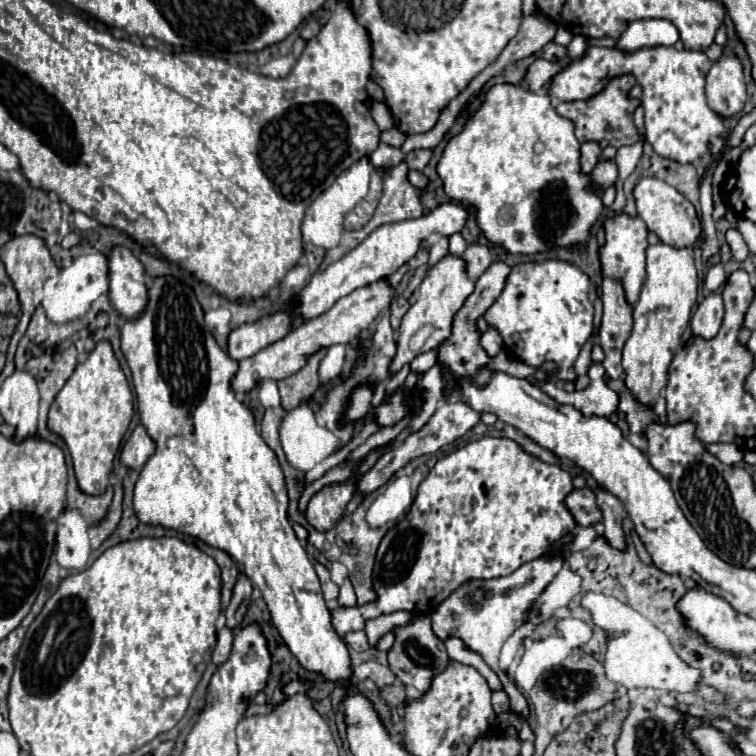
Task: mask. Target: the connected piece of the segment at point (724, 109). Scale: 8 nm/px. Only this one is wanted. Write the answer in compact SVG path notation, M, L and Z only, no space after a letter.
M724 54L706 76L708 106L724 120L734 118L746 104L742 64L734 54Z

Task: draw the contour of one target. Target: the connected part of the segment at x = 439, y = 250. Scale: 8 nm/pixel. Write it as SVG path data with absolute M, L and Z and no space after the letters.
M440 238L438 242L432 244L432 250L430 250L430 260L428 260L428 266L432 268L434 264L438 264L444 256L448 254L448 238Z

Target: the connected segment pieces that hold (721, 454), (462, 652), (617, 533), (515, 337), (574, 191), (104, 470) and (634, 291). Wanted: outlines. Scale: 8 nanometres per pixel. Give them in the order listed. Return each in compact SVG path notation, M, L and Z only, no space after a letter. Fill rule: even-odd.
M704 444L704 448L716 456L720 462L728 464L728 466L734 466L742 460L742 452L738 450L736 444Z
M456 636L446 638L446 640L444 640L444 646L446 646L446 652L448 652L448 656L450 656L452 660L474 666L474 668L476 668L476 670L478 670L478 672L488 680L488 684L490 684L492 690L502 690L502 684L500 684L498 676L494 674L494 670L492 670L492 668L482 660L482 656L480 656L478 652L466 648L464 642L462 642L460 638L456 638Z
M600 490L598 494L598 506L602 510L602 524L604 524L604 538L606 542L616 550L626 550L626 538L622 530L622 512L624 504L610 492Z
M560 260L526 262L512 268L502 294L486 310L484 320L500 332L508 354L528 366L540 366L548 360L556 362L556 378L572 382L576 378L572 366L592 334L594 300L594 284L574 264Z
M498 84L498 86L492 86L488 90L484 104L478 108L474 118L468 120L464 130L448 142L444 154L442 154L440 162L438 162L438 174L440 174L442 182L444 182L446 196L452 198L452 200L458 200L458 202L468 202L476 210L476 224L482 230L482 234L486 236L486 240L492 242L494 246L500 246L500 248L508 250L510 254L538 254L538 252L550 252L550 250L556 250L556 248L584 246L590 240L592 226L596 224L596 220L604 212L604 204L602 204L604 188L594 190L590 174L580 172L580 142L574 136L574 124L568 122L568 118L562 118L560 114L556 114L548 94L534 94L526 86L520 86L520 84L518 86Z
M100 340L88 358L76 366L74 374L54 398L48 414L48 428L60 434L68 444L76 480L86 494L100 494L100 490L106 490L112 460L130 426L132 412L134 404L128 380L120 370L110 342Z
M616 214L604 218L604 246L598 248L600 258L600 272L604 278L618 280L624 288L624 296L628 304L636 304L640 290L646 280L646 248L648 248L648 226L640 216L628 216L628 214Z

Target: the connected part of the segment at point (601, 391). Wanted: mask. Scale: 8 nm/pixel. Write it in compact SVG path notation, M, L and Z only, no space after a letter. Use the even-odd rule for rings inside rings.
M602 364L590 366L590 386L586 390L566 392L566 390L554 386L552 382L544 382L540 386L540 390L546 392L556 402L570 404L588 416L594 416L594 414L596 416L610 416L618 408L618 394L606 386Z

